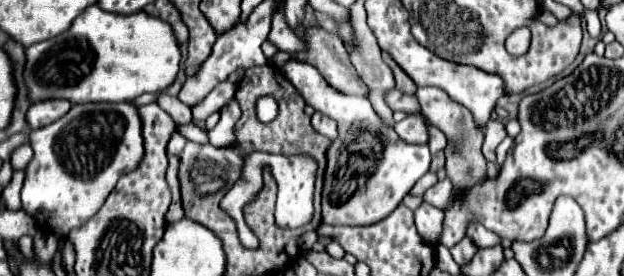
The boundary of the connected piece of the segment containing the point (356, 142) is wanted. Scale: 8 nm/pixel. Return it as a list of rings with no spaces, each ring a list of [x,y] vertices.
[[[289,59],[283,65],[283,73],[307,105],[341,125],[341,137],[333,141],[333,147],[329,149],[329,165],[323,185],[323,223],[371,225],[385,219],[411,191],[411,187],[429,171],[429,147],[401,141],[391,127],[381,123],[369,99],[339,93],[313,65]]]

